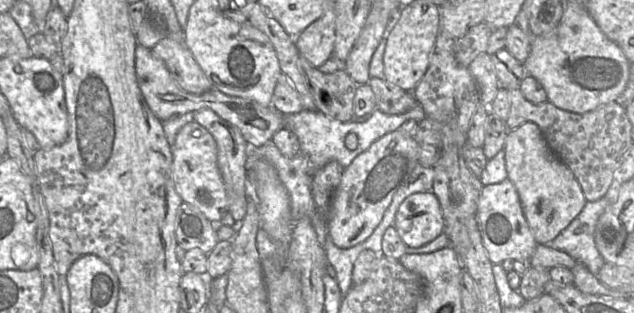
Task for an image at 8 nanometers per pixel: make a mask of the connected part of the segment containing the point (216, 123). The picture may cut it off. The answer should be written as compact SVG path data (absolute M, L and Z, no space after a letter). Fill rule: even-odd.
M210 109L193 112L192 121L204 127L213 137L217 146L217 164L225 186L228 199L228 212L235 222L241 222L247 212L249 201L249 179L247 171L249 145L236 127L220 118Z

